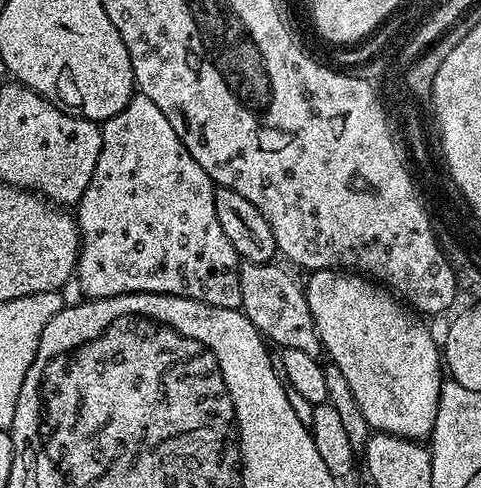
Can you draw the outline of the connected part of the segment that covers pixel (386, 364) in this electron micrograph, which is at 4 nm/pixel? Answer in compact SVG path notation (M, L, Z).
M341 268L315 270L307 278L310 279L304 282L306 299L308 308L312 308L323 351L329 361L344 372L371 431L395 434L397 438L429 439L436 424L436 408L440 404L440 388L444 381L443 351L439 342L432 340L429 325L407 309L389 289L357 272Z

